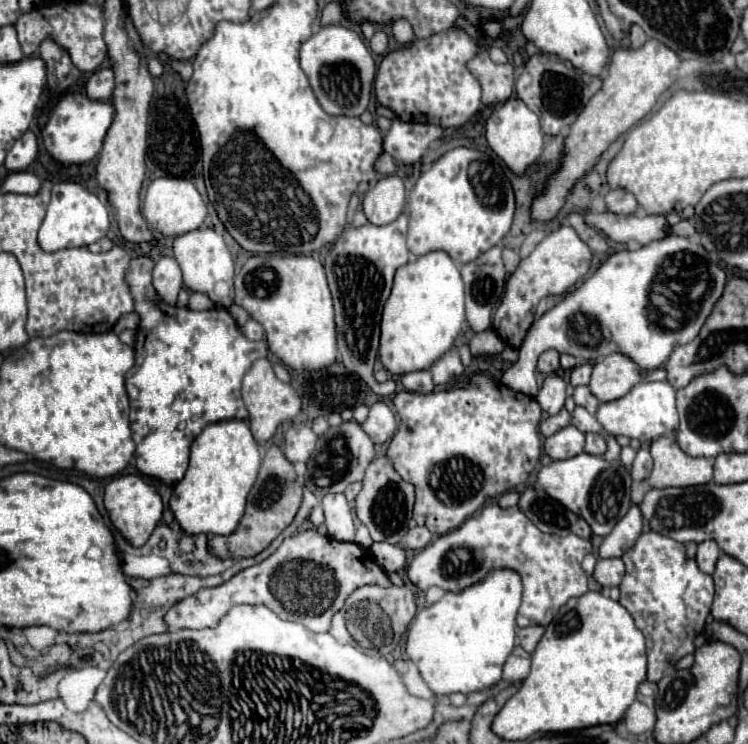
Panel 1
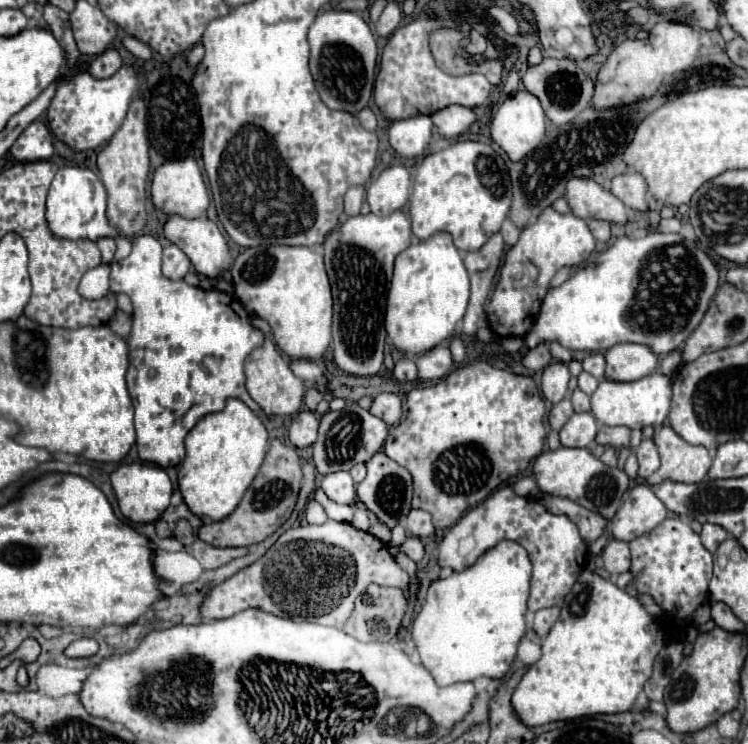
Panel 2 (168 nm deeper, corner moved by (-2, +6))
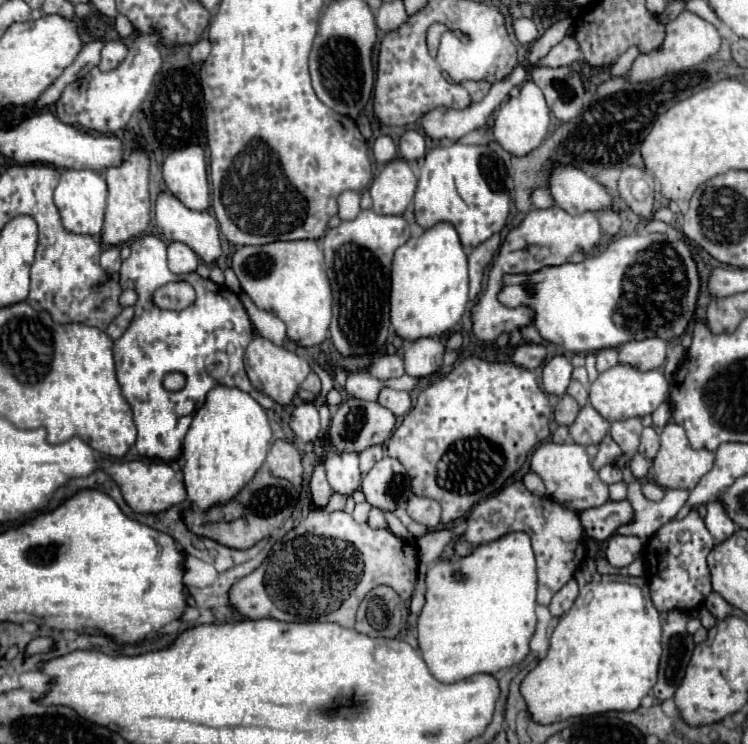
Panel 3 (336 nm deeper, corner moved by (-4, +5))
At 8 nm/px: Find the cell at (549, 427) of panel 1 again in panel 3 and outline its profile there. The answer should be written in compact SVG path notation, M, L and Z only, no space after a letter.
M564 394L564 396L558 400L556 408L554 408L554 420L556 420L558 424L562 424L562 426L570 426L570 424L576 420L578 412L580 412L580 406L576 404L576 400L574 400L572 396Z

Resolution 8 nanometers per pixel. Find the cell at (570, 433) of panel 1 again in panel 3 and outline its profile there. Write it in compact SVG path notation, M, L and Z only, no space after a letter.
M586 404L574 424L570 426L570 438L576 444L588 446L588 444L600 444L602 438L608 434L610 422L606 422L590 404Z

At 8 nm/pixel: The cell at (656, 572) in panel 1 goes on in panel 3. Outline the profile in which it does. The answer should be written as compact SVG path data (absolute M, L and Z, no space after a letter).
M690 512L682 520L670 520L664 524L644 546L646 576L650 576L650 596L660 612L670 610L696 610L704 596L712 592L710 570L706 556L714 546L714 538L704 526L698 512Z

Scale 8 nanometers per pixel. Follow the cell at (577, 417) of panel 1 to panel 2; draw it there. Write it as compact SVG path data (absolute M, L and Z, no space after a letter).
M574 389L574 393L570 395L570 399L572 399L572 405L574 405L576 413L578 411L590 411L590 397L584 391Z

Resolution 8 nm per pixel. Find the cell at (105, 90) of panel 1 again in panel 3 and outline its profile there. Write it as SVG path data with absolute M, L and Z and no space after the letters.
M122 40L106 42L106 44L104 44L104 48L102 48L102 60L100 60L98 68L100 68L100 70L104 70L104 72L108 72L108 70L116 68L116 66L124 60L126 52L128 52L128 48L126 48L126 44L124 44Z

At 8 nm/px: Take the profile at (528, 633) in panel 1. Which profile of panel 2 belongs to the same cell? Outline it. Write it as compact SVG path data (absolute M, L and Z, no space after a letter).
M548 607L548 609L540 609L534 617L534 631L540 635L540 637L546 637L550 627L556 623L560 615L560 607Z

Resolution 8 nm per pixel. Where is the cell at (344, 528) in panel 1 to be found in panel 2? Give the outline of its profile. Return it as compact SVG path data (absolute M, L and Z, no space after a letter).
M336 471L336 473L324 475L320 481L320 487L336 503L352 503L356 497L356 483L352 481L348 471Z

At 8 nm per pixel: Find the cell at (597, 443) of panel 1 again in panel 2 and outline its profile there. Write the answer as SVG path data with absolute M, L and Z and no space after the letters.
M602 425L598 429L596 443L600 443L600 445L612 445L616 449L630 447L630 427L624 427L624 425L620 425L620 427Z

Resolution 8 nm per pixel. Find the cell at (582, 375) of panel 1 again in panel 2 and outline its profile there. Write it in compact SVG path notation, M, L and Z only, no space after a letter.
M590 353L586 359L584 359L584 371L588 371L590 375L594 375L598 381L604 379L604 369L606 369L606 359L604 359L604 353Z

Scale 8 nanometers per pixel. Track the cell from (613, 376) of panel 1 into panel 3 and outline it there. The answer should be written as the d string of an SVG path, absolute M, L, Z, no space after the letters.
M646 338L640 342L628 342L618 348L618 362L632 364L632 368L640 368L642 372L656 370L666 360L668 344L660 338Z

